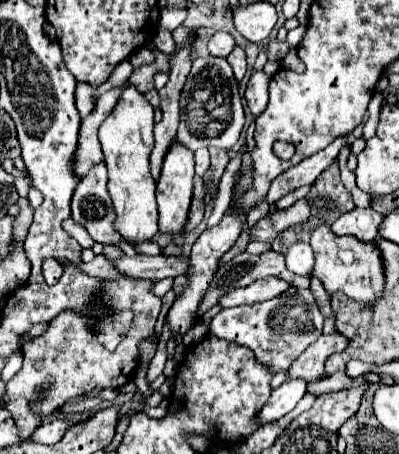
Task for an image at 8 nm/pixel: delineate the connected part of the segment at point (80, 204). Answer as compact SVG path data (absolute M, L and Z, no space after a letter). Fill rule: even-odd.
M104 165L94 167L78 183L72 201L72 219L84 225L92 239L102 245L128 243L114 227L116 213L108 193L108 177Z

